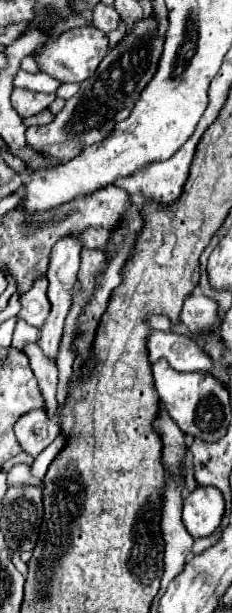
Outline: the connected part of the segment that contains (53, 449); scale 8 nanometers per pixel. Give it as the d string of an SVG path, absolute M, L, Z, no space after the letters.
M60 433L60 435L34 459L34 463L32 463L32 475L34 475L34 477L44 479L44 475L46 475L50 463L52 463L52 461L60 455L60 451L66 447L66 441L68 441L66 435Z

